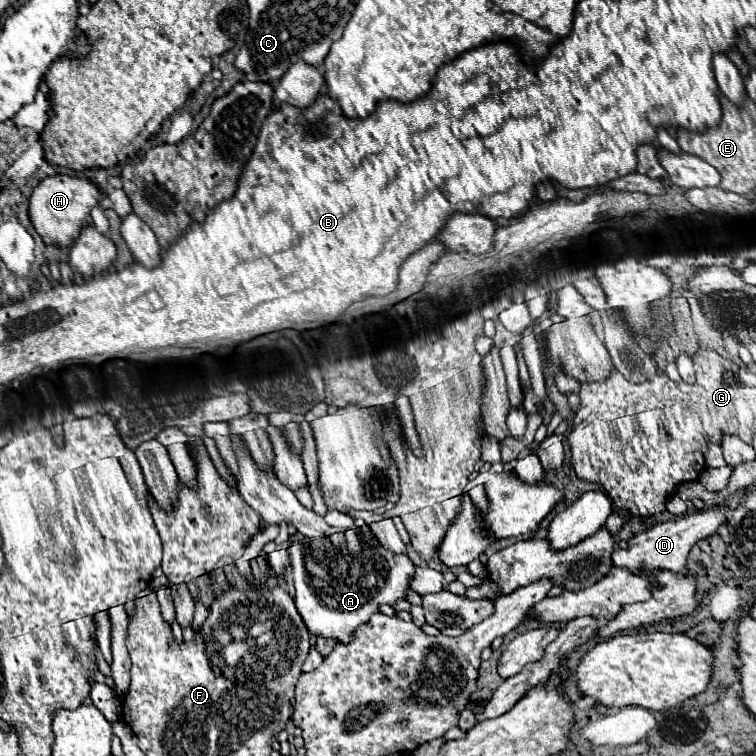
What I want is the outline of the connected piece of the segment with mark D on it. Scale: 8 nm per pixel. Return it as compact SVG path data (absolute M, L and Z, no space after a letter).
M712 506L708 510L698 510L694 514L678 516L674 520L670 520L670 522L654 524L646 532L640 532L634 538L630 538L626 550L620 550L620 548L614 550L612 552L612 566L626 568L632 574L646 574L646 572L664 570L664 568L672 570L672 572L682 572L686 568L686 558L688 558L690 548L698 540L716 534L720 524L726 522L726 512L728 512L726 506Z

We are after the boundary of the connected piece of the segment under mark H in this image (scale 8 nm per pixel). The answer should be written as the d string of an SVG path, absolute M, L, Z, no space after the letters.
M66 174L48 176L32 192L30 204L28 204L28 216L34 230L40 234L46 246L70 248L80 236L80 230L92 224L90 210L100 206L100 198L102 198L100 190L88 180L66 176Z

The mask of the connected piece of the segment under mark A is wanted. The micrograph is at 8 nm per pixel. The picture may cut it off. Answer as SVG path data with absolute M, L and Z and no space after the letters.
M368 526L296 542L288 548L288 554L296 586L296 610L308 632L338 644L348 644L358 626L378 612L380 604L394 606L398 600L404 600L410 576L414 574L412 560L406 554L384 550Z

